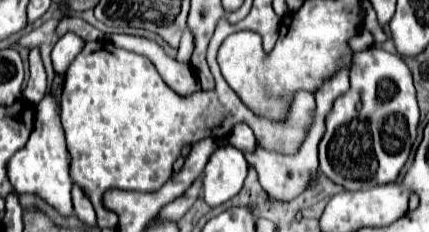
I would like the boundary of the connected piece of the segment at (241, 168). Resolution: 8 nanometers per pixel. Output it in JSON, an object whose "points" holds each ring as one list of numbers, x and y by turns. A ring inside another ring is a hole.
{"points":[[229,144,217,148,207,162,203,176,203,198,207,206,215,208,239,194,247,176,247,168,247,160,237,148]]}

